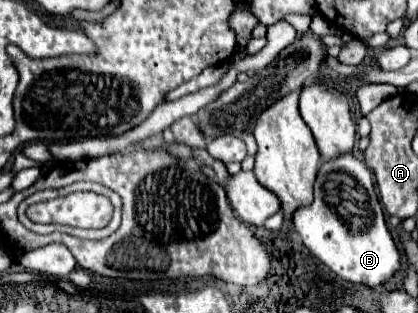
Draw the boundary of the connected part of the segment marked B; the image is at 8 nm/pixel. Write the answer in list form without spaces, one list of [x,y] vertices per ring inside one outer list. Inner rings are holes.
[[[352,152],[322,162],[318,170],[318,178],[314,182],[314,200],[312,204],[302,206],[292,214],[292,230],[300,236],[302,244],[322,264],[326,264],[336,276],[340,276],[346,282],[378,288],[384,282],[388,282],[396,270],[400,270],[400,252],[386,228],[384,212],[372,184],[372,172],[368,170],[366,162],[356,158]]]

